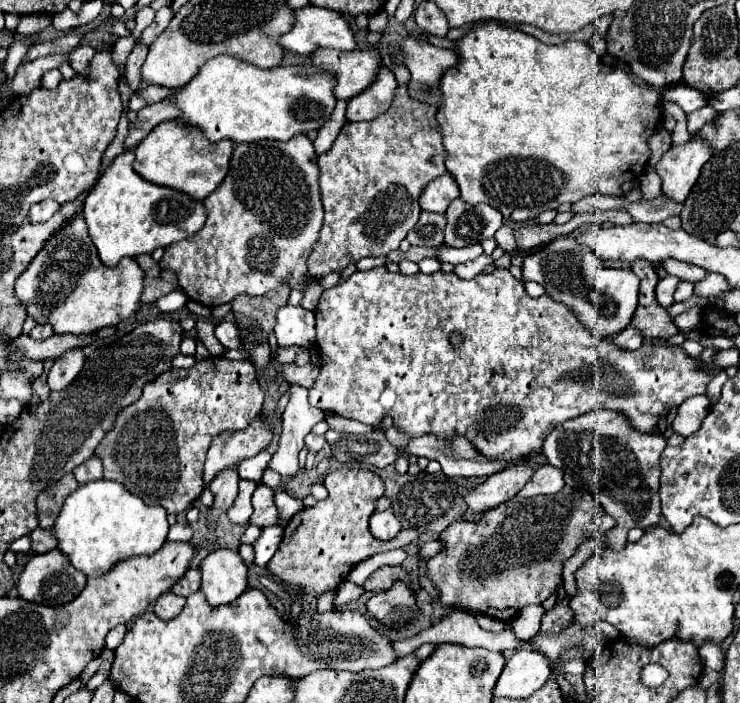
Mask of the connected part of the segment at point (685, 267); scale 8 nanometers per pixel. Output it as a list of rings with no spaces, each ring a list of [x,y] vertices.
[[[675,259],[663,261],[663,269],[665,269],[669,275],[675,275],[675,277],[679,277],[681,281],[691,281],[691,283],[697,283],[697,281],[701,281],[701,277],[707,275],[705,269],[701,269],[701,267],[697,267],[697,265],[689,265],[689,263],[675,261]]]

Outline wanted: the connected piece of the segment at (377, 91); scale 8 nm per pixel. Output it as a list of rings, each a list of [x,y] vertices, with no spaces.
[[[381,67],[375,83],[347,101],[347,121],[371,121],[385,113],[393,103],[395,87],[395,75],[387,67]]]

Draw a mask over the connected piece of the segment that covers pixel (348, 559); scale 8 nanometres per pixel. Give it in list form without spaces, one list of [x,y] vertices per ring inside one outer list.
[[[341,469],[329,473],[323,485],[327,487],[329,497],[325,501],[319,501],[315,507],[303,509],[291,517],[291,521],[287,523],[287,533],[279,545],[279,551],[267,565],[269,573],[277,581],[299,587],[297,593],[301,593],[305,599],[321,597],[325,591],[337,587],[341,581],[345,581],[349,571],[359,561],[375,553],[405,547],[419,537],[415,529],[401,531],[395,539],[387,543],[377,541],[371,535],[369,517],[375,509],[375,501],[385,491],[385,485],[379,475],[363,469]]]

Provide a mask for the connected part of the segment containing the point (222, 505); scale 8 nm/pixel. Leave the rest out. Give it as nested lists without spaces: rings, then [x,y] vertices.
[[[231,467],[231,469],[221,471],[209,483],[209,489],[215,495],[215,501],[213,501],[213,505],[209,507],[209,513],[207,513],[207,529],[209,531],[215,531],[217,529],[219,515],[225,513],[233,505],[233,501],[237,497],[237,483],[239,483],[237,467]]]

